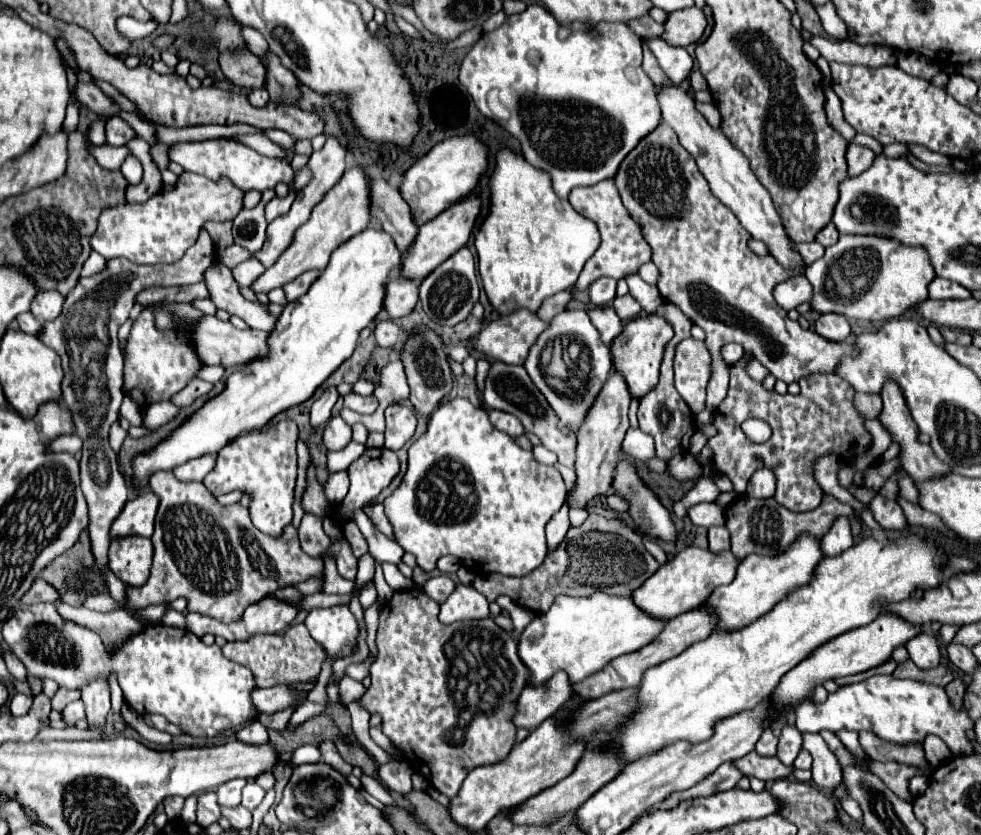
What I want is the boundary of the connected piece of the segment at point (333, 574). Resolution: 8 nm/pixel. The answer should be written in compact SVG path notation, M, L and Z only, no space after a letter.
M333 558L324 561L325 582L323 592L327 594L349 594L354 589L355 581L342 578L336 568Z

